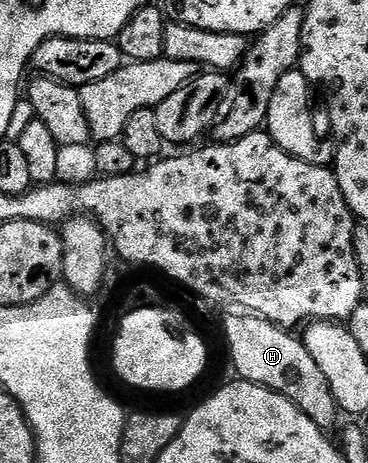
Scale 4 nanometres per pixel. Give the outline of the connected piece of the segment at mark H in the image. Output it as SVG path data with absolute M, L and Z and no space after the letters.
M252 318L228 321L228 335L236 365L239 365L245 377L272 385L272 390L293 401L319 429L331 430L331 425L338 418L336 400L330 391L330 383L326 383L326 375L322 375L318 363L314 363L299 336L279 325L267 325L264 321L254 321Z

